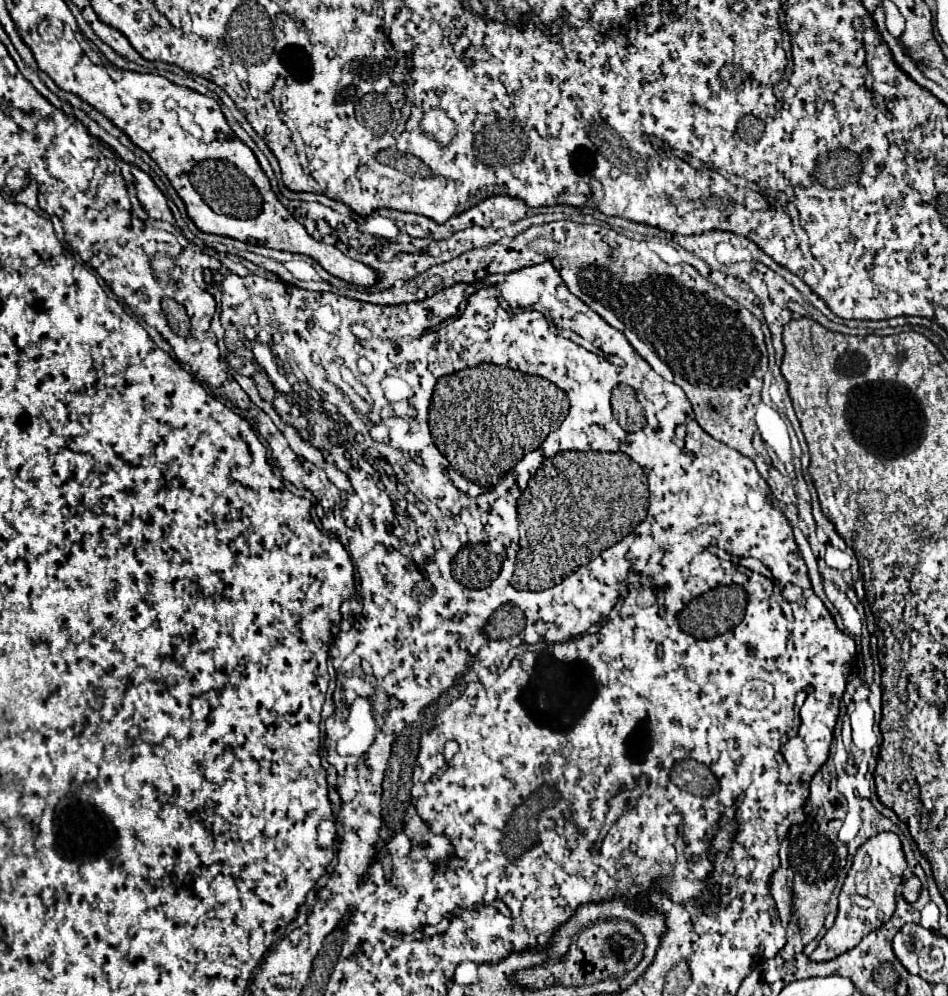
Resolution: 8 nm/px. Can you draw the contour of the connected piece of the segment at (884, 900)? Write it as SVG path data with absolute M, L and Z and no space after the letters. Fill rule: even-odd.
M881 832L869 838L865 844L861 844L853 858L853 866L845 878L845 884L839 896L839 912L837 912L835 924L821 938L819 946L811 954L811 960L815 962L833 960L839 954L855 948L869 932L889 922L895 912L897 886L901 884L905 870L907 870L907 862L897 834Z

